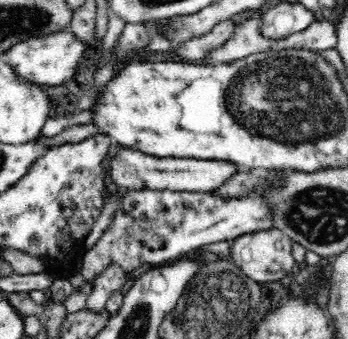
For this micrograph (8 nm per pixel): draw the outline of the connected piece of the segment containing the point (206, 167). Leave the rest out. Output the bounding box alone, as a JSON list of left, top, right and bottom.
[111,147,240,192]

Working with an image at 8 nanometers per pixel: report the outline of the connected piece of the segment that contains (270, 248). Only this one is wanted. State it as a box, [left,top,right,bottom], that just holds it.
[231,227,297,283]

